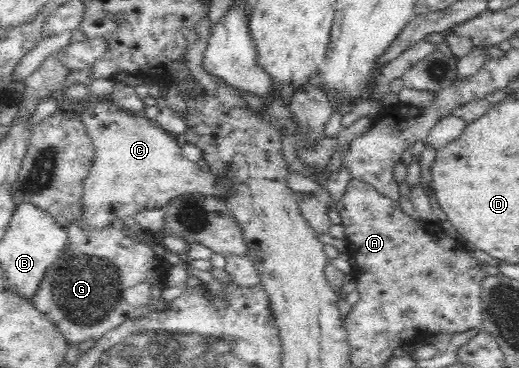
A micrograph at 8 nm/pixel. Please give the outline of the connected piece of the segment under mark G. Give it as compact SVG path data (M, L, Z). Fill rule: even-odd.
M82 216L68 224L68 228L68 246L59 260L48 268L31 303L53 320L69 345L78 345L84 340L100 340L106 332L127 320L170 308L170 302L162 301L167 264L144 242L132 241L133 237L146 234L144 229L134 231L124 227L117 230L108 226L102 231L94 231L86 227ZM142 282L153 286L151 300L146 306L133 308L124 301L123 293Z

